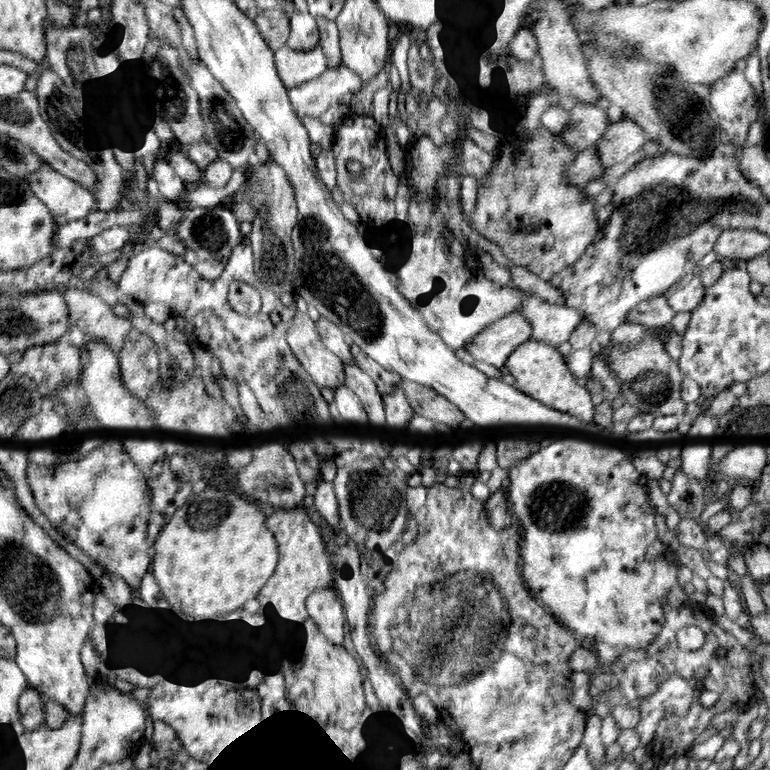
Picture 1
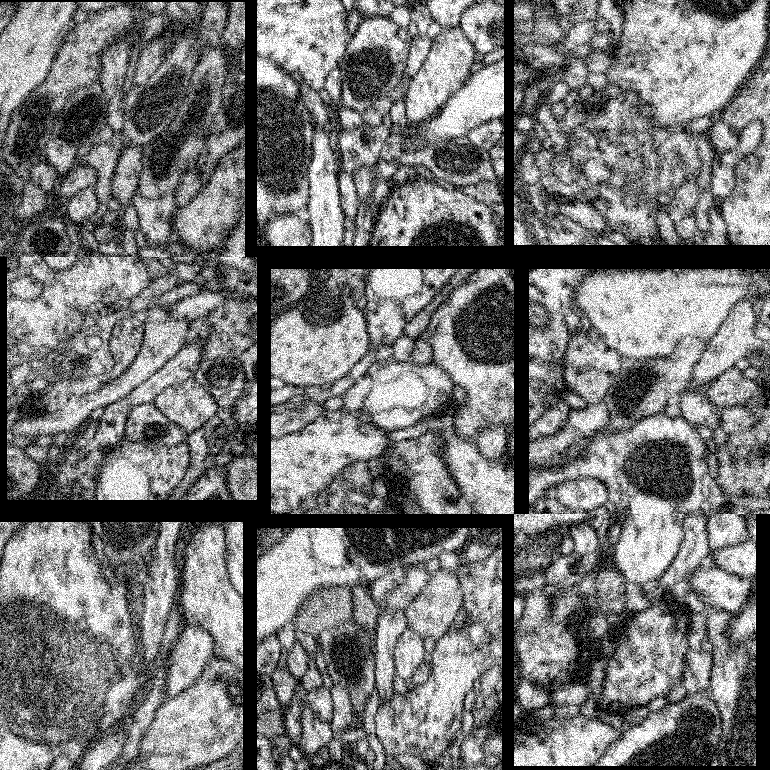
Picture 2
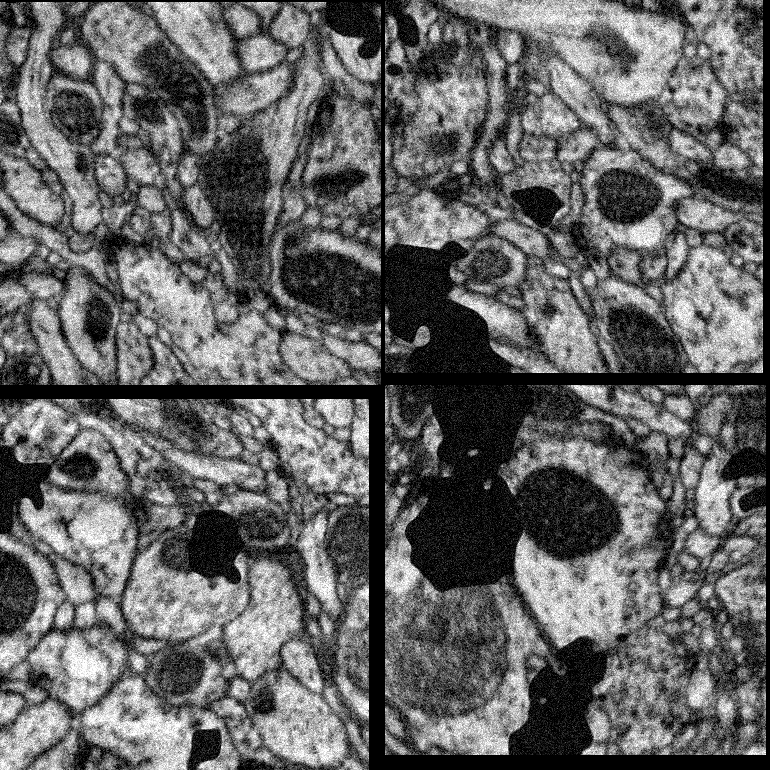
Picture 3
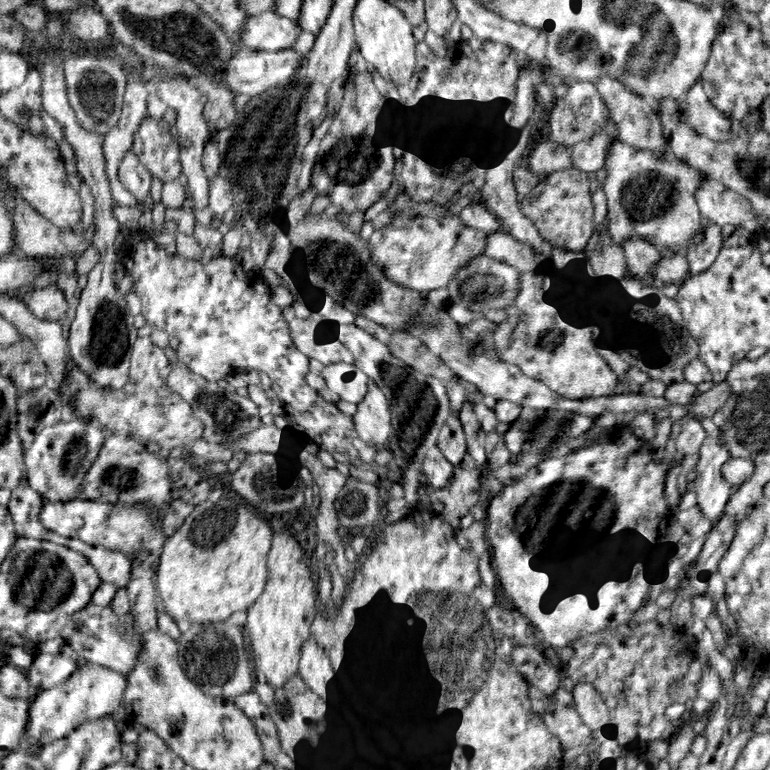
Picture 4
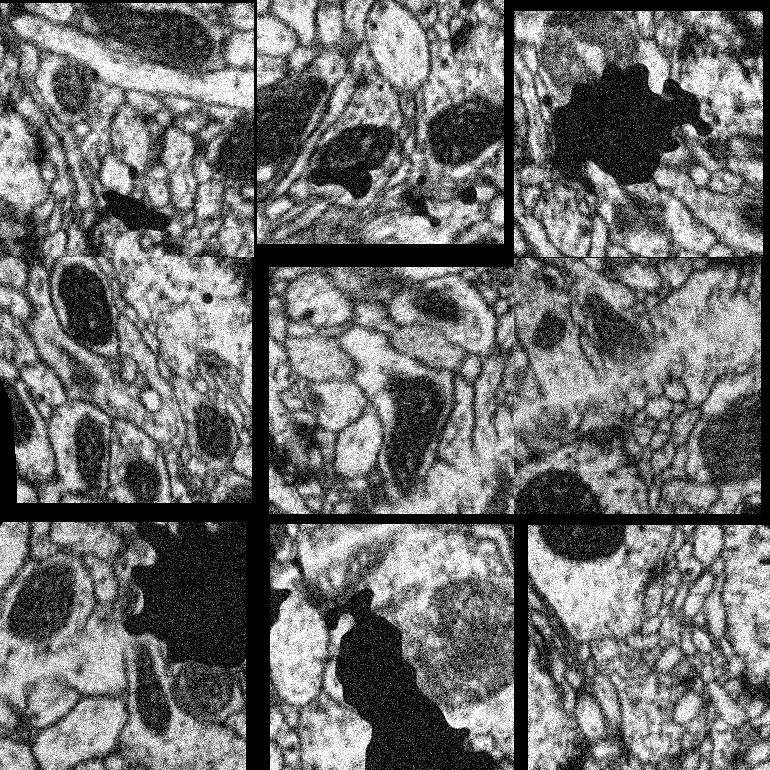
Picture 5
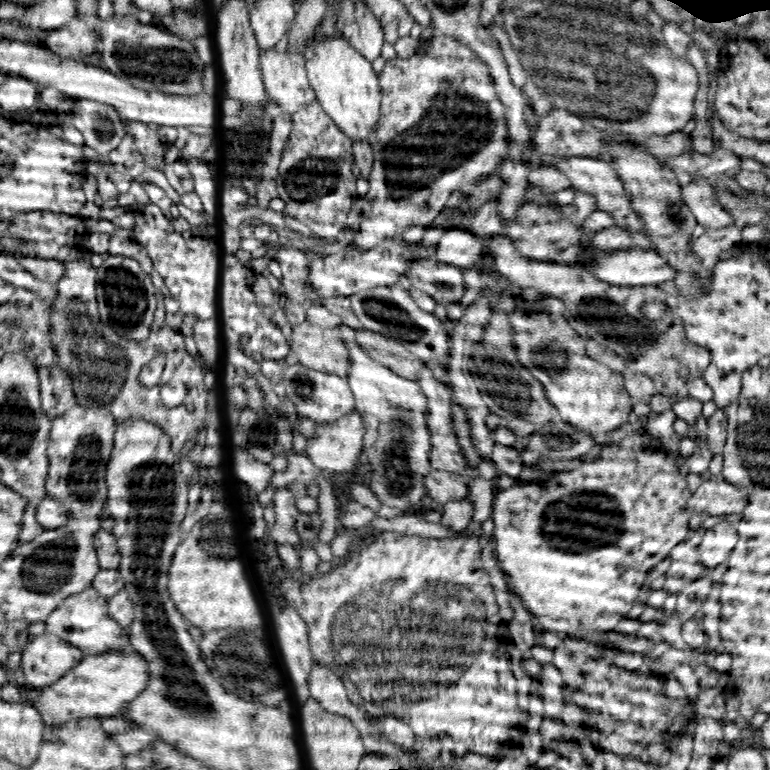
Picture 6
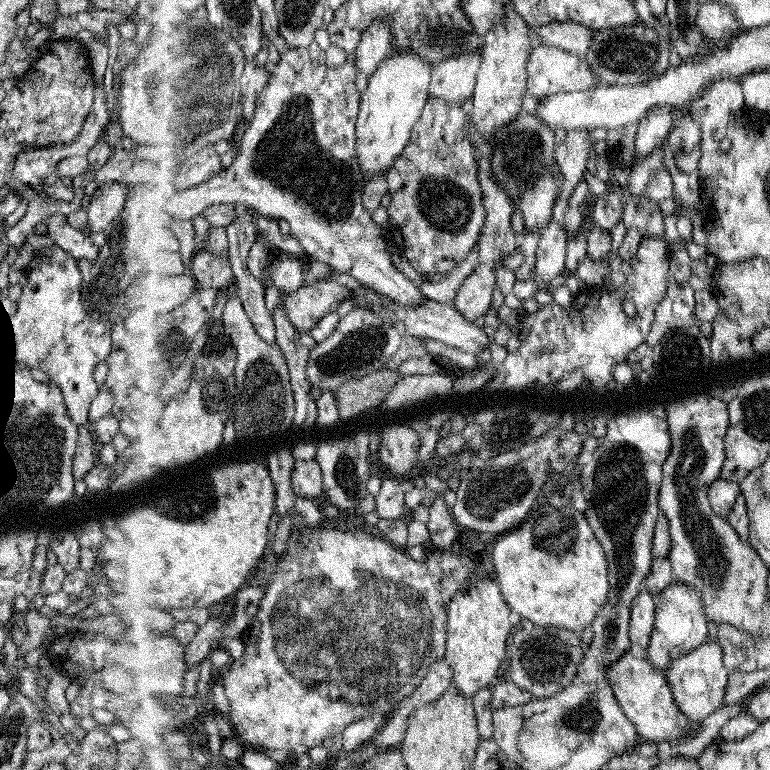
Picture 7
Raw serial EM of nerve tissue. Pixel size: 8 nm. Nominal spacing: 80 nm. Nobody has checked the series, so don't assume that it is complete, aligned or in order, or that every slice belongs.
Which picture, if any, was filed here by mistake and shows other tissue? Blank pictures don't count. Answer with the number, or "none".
none

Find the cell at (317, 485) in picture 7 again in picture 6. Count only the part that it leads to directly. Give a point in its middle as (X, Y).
(447, 487)

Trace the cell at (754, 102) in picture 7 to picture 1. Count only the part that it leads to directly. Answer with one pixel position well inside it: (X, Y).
(0, 80)

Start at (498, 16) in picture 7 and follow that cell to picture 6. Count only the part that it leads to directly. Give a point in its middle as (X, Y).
(272, 18)

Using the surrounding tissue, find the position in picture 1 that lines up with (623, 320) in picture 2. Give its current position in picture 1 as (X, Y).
(706, 50)

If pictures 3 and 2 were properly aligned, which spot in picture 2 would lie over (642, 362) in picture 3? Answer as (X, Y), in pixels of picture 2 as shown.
(375, 85)

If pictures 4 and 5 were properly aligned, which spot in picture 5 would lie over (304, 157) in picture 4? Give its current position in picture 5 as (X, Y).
(305, 151)

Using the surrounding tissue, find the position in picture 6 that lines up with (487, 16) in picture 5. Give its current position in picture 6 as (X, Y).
(446, 32)

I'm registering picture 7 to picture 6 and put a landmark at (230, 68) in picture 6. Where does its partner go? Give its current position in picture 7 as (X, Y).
(512, 52)

